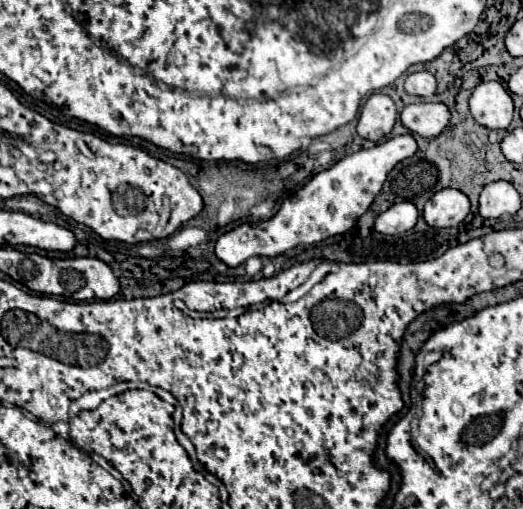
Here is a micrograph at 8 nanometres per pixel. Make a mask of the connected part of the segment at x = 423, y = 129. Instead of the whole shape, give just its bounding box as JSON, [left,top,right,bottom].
[401,102,451,138]

